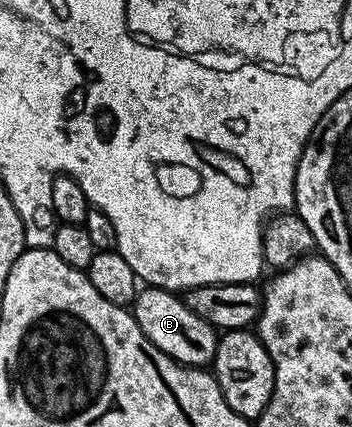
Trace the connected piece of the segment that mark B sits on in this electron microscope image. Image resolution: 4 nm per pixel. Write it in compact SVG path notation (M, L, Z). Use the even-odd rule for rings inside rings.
M143 286L132 304L132 314L136 325L168 357L184 367L206 369L213 364L218 348L219 332L204 317L196 317L192 309L188 309L185 298L163 287Z

